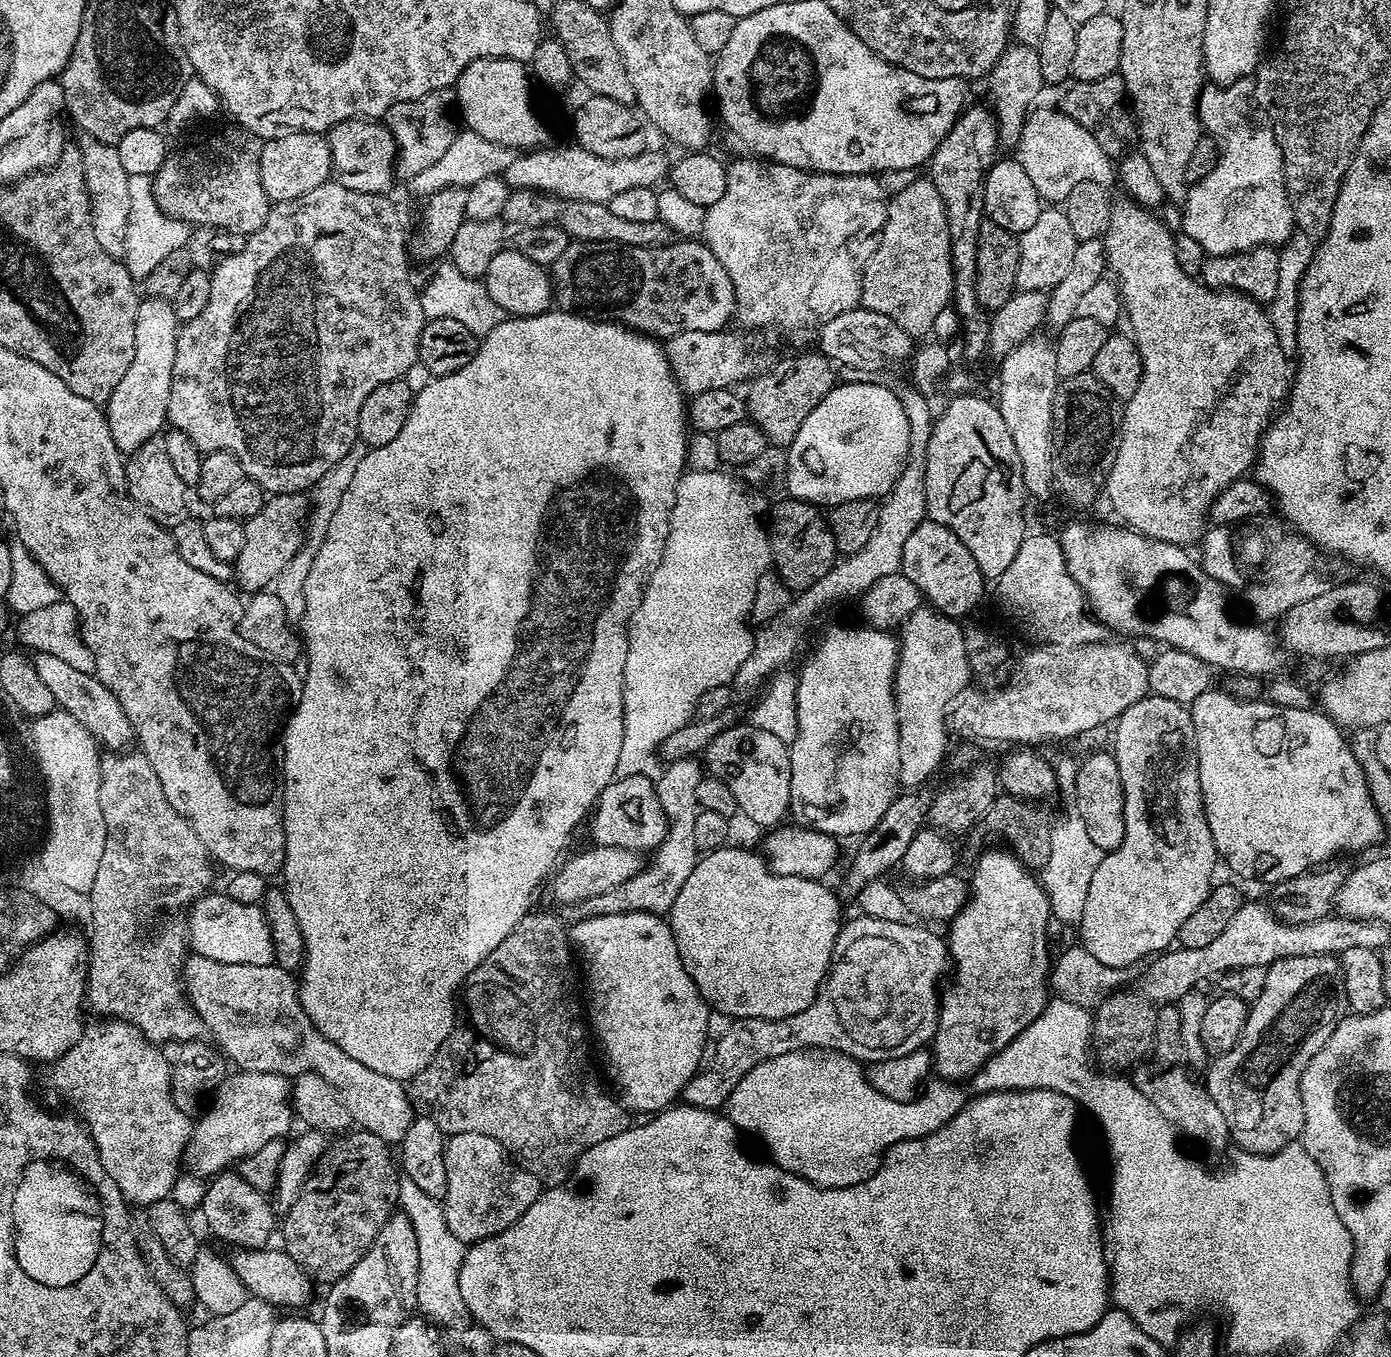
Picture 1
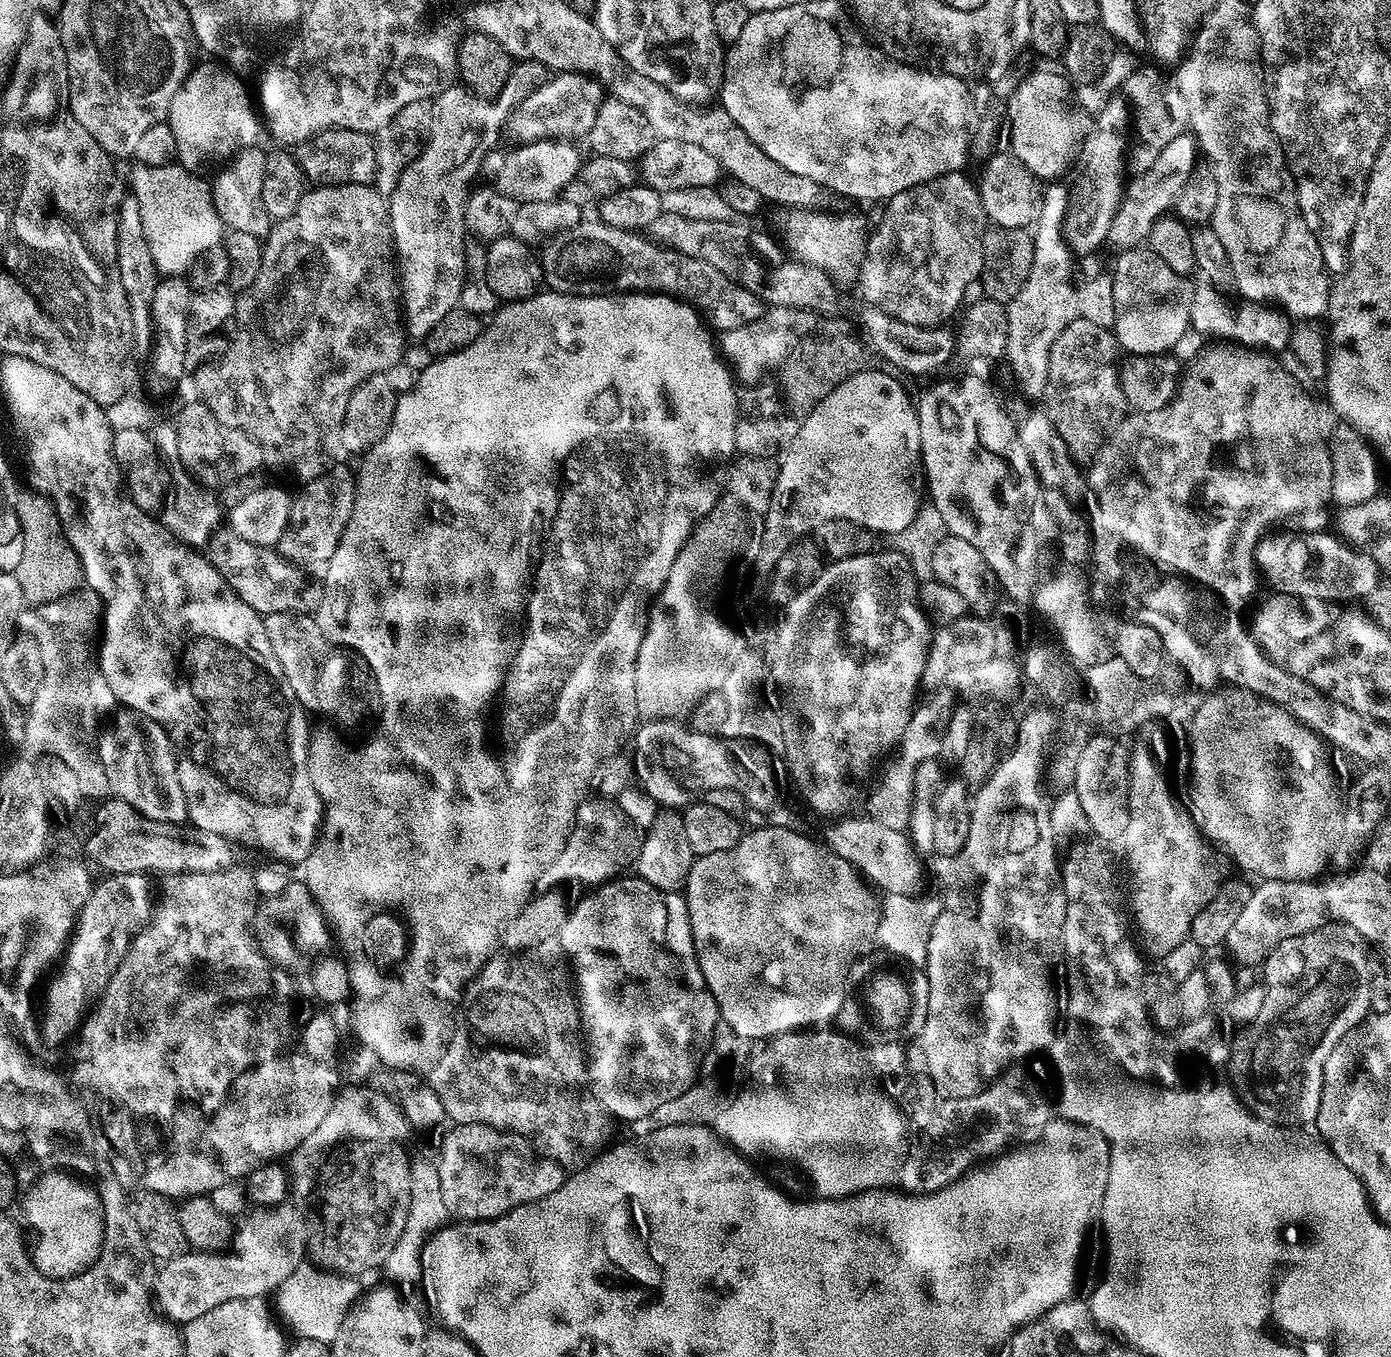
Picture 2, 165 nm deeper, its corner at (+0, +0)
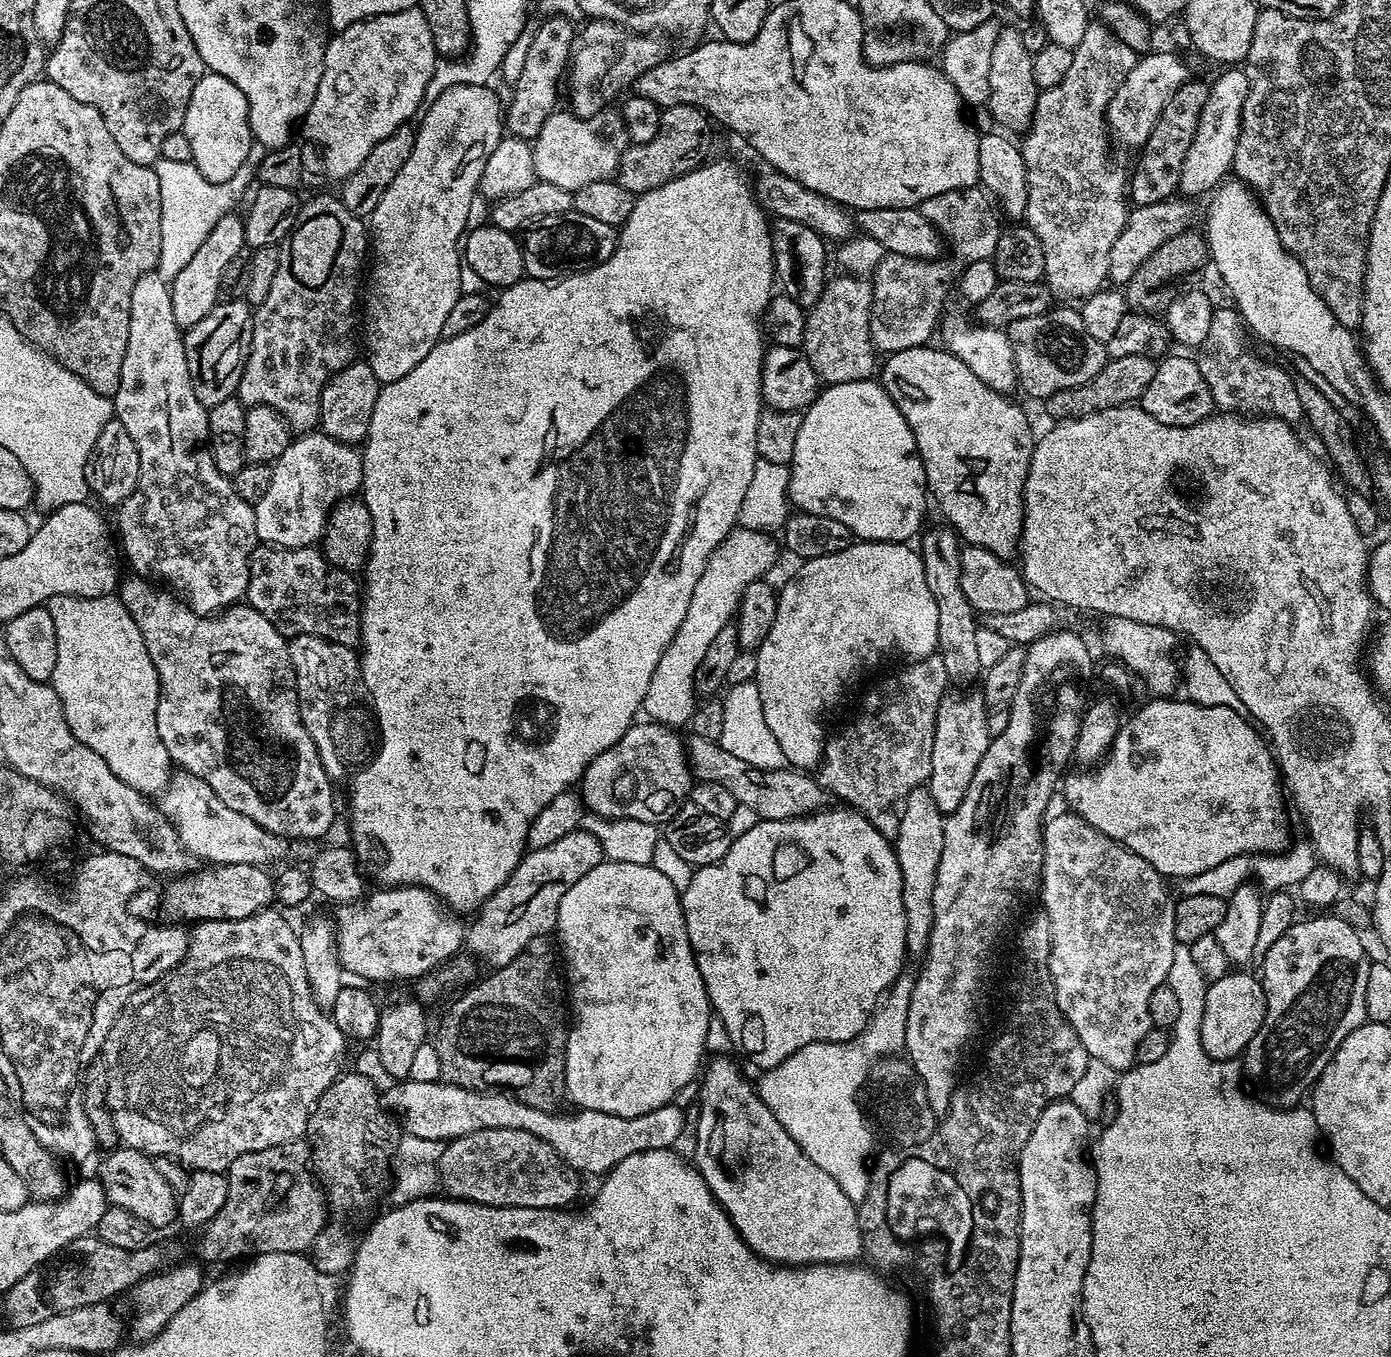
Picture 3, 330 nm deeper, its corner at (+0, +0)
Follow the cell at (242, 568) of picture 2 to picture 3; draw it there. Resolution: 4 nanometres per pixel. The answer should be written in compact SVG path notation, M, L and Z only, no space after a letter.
M258 546L248 561L247 603L266 622L270 622L286 638L293 636L323 636L335 644L355 649L360 644L360 621L362 619L362 596L358 591L358 580L353 573L334 566L319 547L278 548Z

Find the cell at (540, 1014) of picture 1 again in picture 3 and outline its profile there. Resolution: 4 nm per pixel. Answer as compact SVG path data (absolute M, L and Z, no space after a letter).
M548 938L531 940L522 950L522 954L518 954L518 958L514 958L506 966L489 971L487 973L489 976L485 980L483 978L477 979L467 989L469 992L465 996L458 997L452 1009L445 1014L444 1025L440 1028L440 1037L435 1037L434 1043L438 1050L438 1058L440 1059L440 1074L447 1083L457 1084L459 1088L475 1088L477 1090L511 1090L515 1095L519 1096L522 1102L526 1102L538 1110L556 1112L559 1109L560 1099L563 1101L566 1096L564 1055L566 1054L569 1025L566 1023L566 984L562 979L561 969L560 972L556 969L557 949L554 947L554 944L554 949L552 949L550 941L551 939Z

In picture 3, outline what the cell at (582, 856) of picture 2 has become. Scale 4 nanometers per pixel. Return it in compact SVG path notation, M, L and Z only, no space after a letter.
M588 830L567 833L565 837L546 846L531 850L521 859L510 878L478 909L476 921L466 928L466 948L473 957L485 960L489 969L506 966L531 940L547 937L555 929L558 906L566 898L566 890L578 882L606 857L597 836Z

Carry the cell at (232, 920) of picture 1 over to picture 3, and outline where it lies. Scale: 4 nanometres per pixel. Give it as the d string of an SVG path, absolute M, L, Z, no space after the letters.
M388 886L376 891L380 892L363 902L342 904L335 909L337 953L345 973L353 972L364 980L416 982L461 951L466 940L465 925L446 911L433 892L415 886Z

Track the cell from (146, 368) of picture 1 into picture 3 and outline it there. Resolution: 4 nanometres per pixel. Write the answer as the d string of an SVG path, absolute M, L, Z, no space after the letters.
M235 211L227 212L222 218L218 218L218 226L206 234L206 242L198 246L194 258L186 262L186 267L170 282L170 303L174 310L174 322L182 330L193 328L214 306L221 303L220 287L226 266L245 251L244 221Z

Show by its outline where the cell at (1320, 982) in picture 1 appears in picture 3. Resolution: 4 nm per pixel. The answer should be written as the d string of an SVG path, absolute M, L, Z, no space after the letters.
M1343 915L1312 916L1309 920L1297 919L1282 938L1275 942L1265 956L1262 967L1262 983L1266 994L1266 1014L1258 1034L1247 1046L1242 1056L1242 1068L1247 1079L1257 1088L1267 1103L1281 1109L1294 1108L1305 1099L1306 1093L1315 1085L1322 1070L1340 1044L1360 1024L1368 1020L1366 1014L1366 974L1370 957Z

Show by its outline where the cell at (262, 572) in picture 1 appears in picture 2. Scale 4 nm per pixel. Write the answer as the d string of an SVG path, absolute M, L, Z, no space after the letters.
M344 462L336 464L329 472L307 481L300 497L297 495L293 501L292 513L278 550L287 560L305 570L311 569L311 564L326 566L330 558L334 558L334 550L338 550L338 542L342 542L342 534L350 522L356 505L356 472L346 465Z

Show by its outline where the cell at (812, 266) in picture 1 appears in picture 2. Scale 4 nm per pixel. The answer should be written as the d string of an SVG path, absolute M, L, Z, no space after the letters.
M800 210L795 213L796 221L794 221L792 224L793 240L792 240L792 248L790 247L790 252L791 255L795 257L795 259L801 260L801 262L803 262L804 264L813 264L815 268L824 269L824 273L832 277L832 279L836 281L837 285L845 286L844 284L850 283L851 280L853 283L853 281L855 281L860 274L860 264L864 260L864 246L866 243L866 228L864 232L864 220L860 216L842 216L838 218L836 216L824 216L824 215L828 215L828 214L823 214L820 212L809 212L806 210Z

